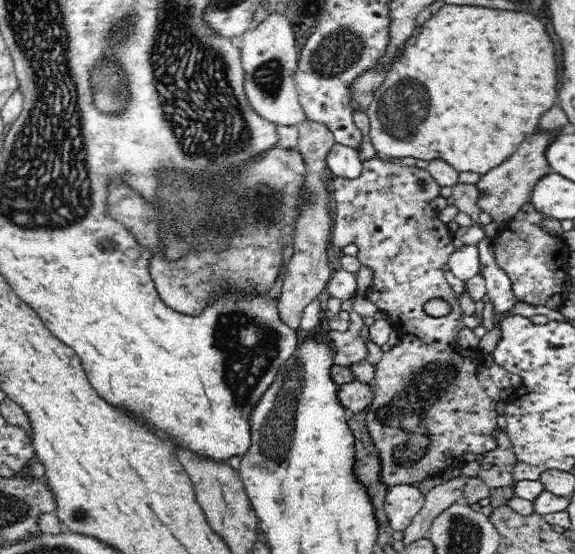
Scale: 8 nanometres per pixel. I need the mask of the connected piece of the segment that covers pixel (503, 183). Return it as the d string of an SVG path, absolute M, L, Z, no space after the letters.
M537 131L537 133L527 135L525 141L521 143L521 147L517 149L517 153L509 161L504 161L501 165L497 165L495 169L481 174L481 179L475 184L479 188L477 204L479 204L481 211L486 211L493 217L492 221L502 225L505 221L510 220L521 207L529 203L537 181L552 172L545 157L545 151L557 135L559 135L559 131L553 131L553 133Z

